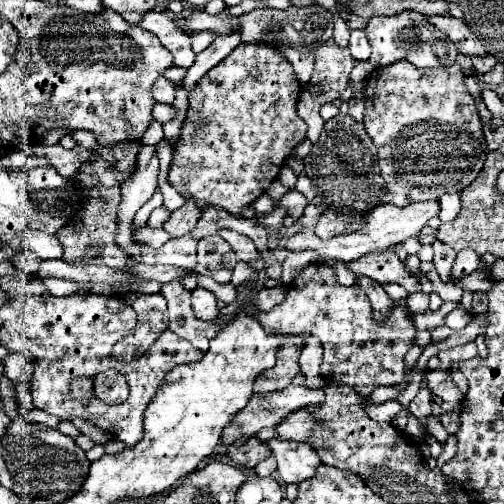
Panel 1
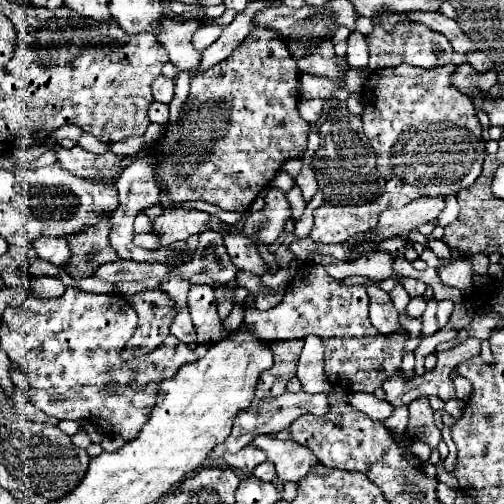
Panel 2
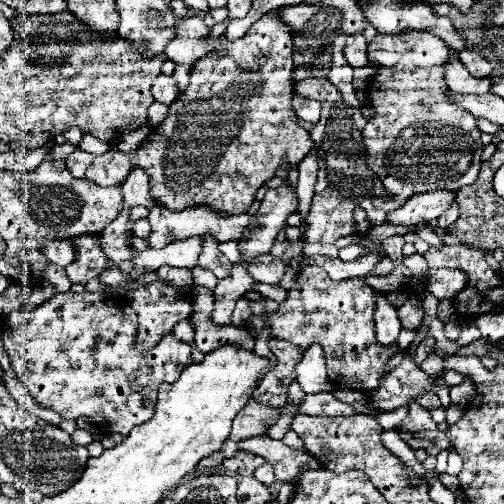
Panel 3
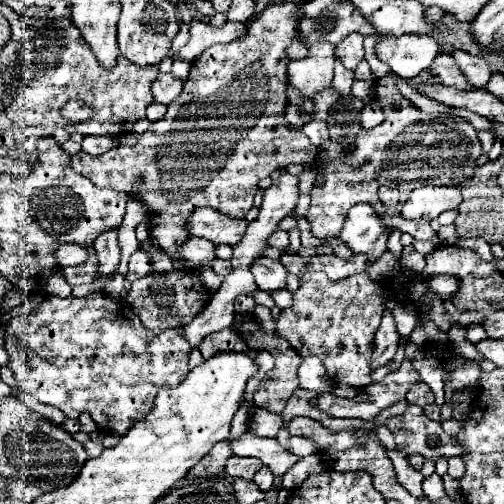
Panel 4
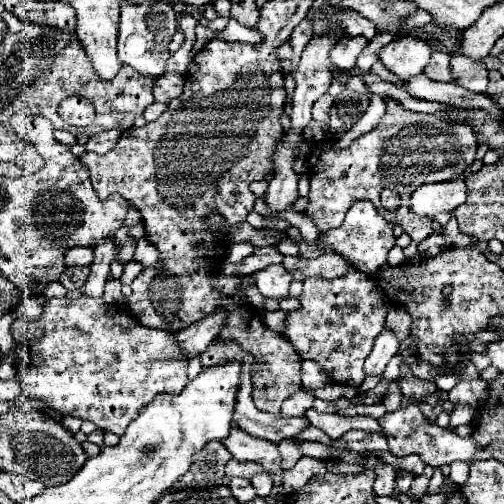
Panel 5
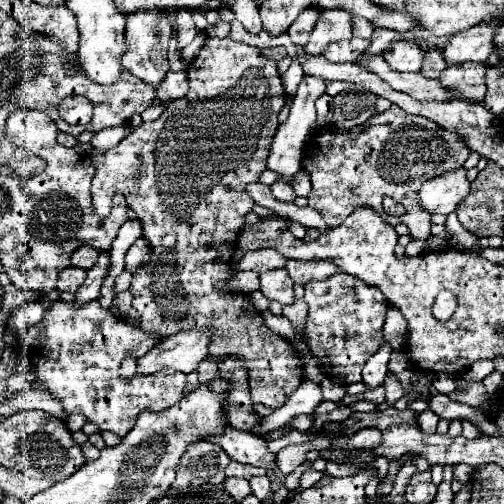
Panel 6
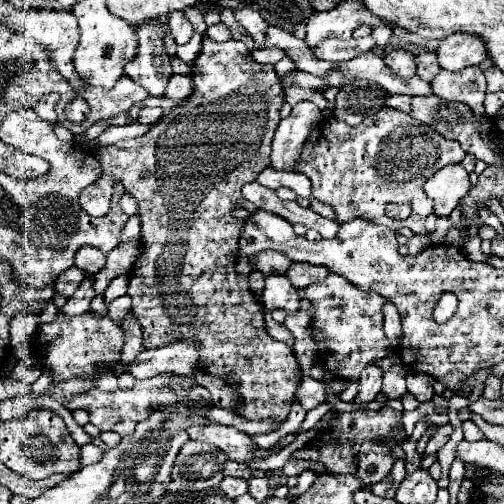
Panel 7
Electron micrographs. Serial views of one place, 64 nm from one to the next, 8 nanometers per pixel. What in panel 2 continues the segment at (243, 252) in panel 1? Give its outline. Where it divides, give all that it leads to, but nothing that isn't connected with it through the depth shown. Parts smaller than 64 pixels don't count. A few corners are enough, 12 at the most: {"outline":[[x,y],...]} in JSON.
{"outline":[[226,234],[224,246],[238,270],[268,272],[246,236]]}

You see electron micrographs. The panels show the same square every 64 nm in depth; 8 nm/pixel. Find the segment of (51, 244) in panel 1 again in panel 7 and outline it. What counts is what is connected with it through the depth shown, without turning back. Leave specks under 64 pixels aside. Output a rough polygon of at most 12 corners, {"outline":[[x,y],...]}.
{"outline":[[80,248],[74,264],[86,274],[106,266],[98,248]]}

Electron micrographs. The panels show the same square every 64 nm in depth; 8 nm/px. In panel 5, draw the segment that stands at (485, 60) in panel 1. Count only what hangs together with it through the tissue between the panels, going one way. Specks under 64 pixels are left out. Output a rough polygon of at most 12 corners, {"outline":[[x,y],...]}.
{"outline":[[456,54],[450,72],[456,84],[484,94],[488,68],[468,56]]}

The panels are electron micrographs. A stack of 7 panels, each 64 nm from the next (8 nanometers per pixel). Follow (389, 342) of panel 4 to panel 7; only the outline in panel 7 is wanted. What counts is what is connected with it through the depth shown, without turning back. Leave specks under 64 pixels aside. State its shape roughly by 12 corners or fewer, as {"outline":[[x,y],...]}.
{"outline":[[374,364],[364,368],[356,406],[366,406],[382,386],[382,370]]}

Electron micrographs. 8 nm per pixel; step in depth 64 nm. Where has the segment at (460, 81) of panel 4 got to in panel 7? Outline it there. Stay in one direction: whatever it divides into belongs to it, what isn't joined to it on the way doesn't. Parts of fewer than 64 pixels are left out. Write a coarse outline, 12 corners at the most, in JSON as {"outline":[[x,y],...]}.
{"outline":[[434,52],[416,56],[418,76],[430,82],[438,72],[438,58]]}

